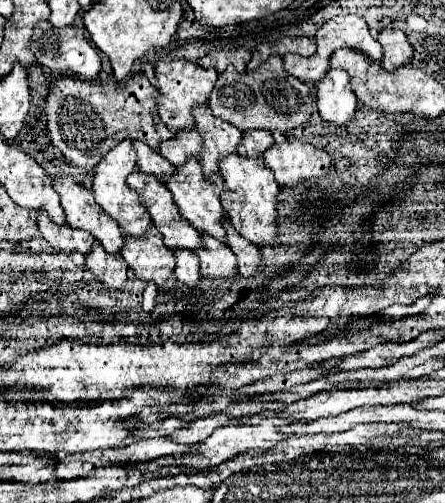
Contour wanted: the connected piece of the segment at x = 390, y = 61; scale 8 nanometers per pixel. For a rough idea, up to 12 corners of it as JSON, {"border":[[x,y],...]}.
{"border":[[399,29],[379,31],[383,69],[413,59],[413,47]]}

